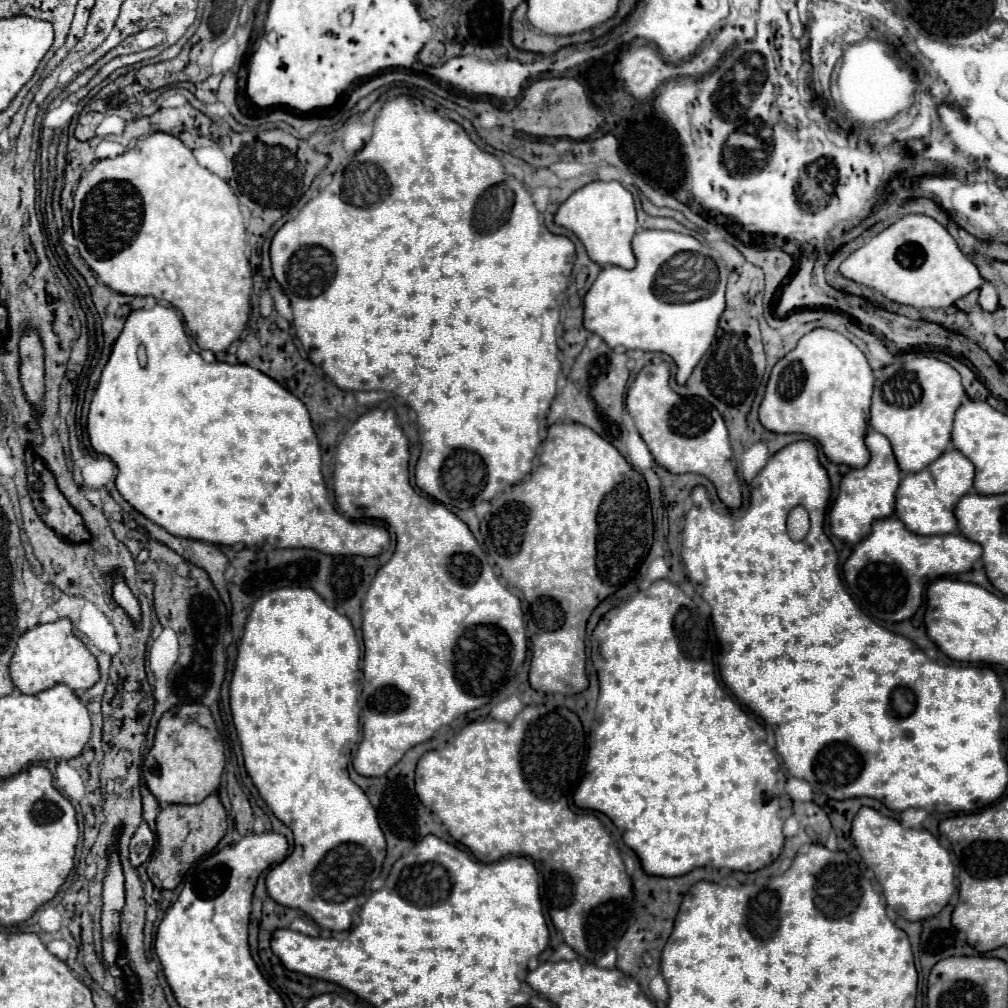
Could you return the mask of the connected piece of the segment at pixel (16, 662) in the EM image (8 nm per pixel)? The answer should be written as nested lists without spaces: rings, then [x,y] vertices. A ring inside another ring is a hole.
[[[68,618],[38,624],[22,634],[10,662],[10,676],[22,694],[38,694],[58,682],[66,684],[70,690],[88,690],[100,680],[96,658],[90,654],[84,642],[72,634],[72,622]]]

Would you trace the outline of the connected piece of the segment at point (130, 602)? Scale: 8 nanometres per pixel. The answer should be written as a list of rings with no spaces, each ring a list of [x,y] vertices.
[[[122,578],[114,580],[114,600],[128,612],[128,616],[134,620],[134,624],[140,624],[140,604]]]

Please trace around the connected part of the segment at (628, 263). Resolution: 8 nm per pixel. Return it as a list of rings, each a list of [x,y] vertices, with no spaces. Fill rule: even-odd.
[[[590,182],[576,190],[554,214],[558,226],[568,228],[584,244],[588,256],[600,266],[634,268],[636,258],[630,248],[630,240],[636,232],[636,210],[632,194],[620,182]]]

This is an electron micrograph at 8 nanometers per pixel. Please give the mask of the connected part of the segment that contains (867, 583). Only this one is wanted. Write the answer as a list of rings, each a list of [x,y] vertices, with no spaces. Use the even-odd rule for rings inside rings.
[[[890,516],[872,524],[872,532],[856,544],[850,558],[844,562],[842,572],[852,600],[862,612],[878,622],[902,622],[920,608],[924,588],[930,580],[968,572],[980,556],[982,546],[958,532],[920,536],[906,530],[896,516]]]

